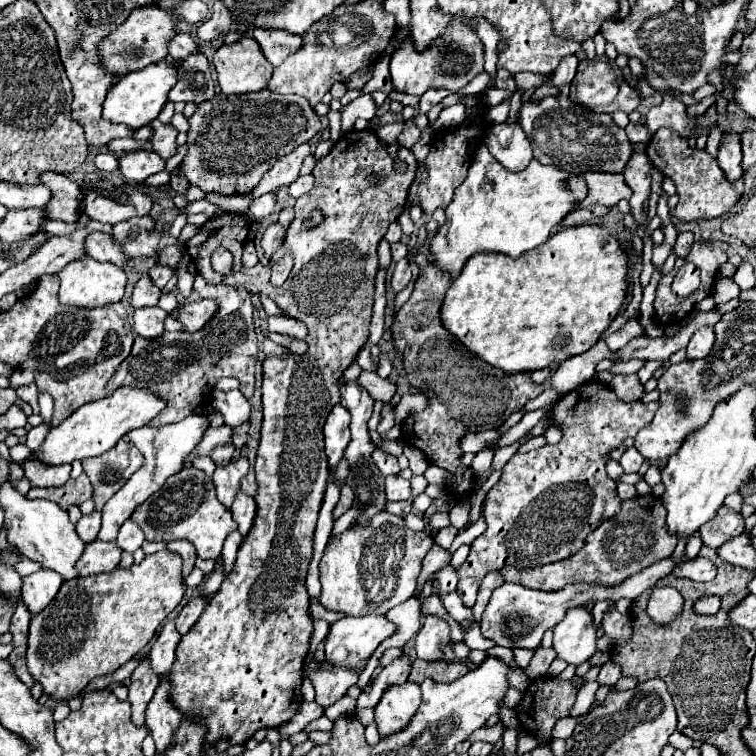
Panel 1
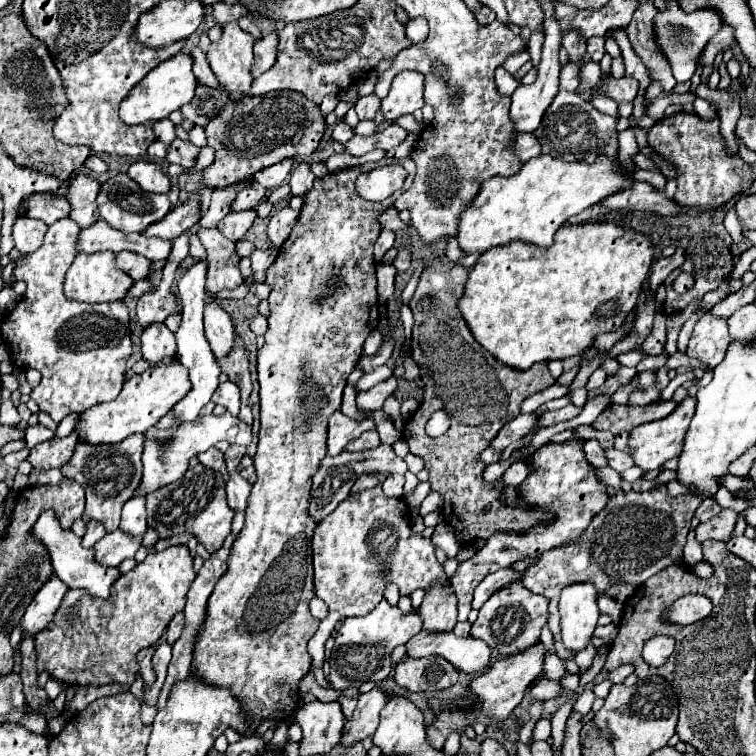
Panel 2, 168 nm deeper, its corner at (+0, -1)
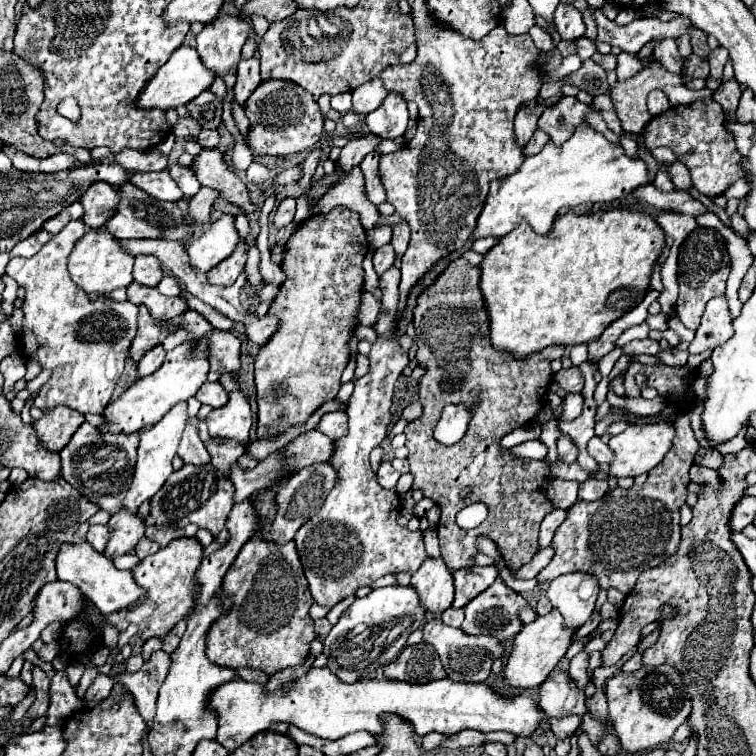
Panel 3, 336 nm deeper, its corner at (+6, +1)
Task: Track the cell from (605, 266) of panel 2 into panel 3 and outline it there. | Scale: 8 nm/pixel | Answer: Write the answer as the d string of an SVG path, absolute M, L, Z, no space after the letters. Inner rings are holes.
M609 210L609 212L597 212L597 214L589 214L589 216L577 216L573 212L559 216L551 228L551 232L547 236L539 236L535 234L529 224L519 224L513 232L509 232L507 236L499 238L499 242L483 256L483 262L479 264L481 268L481 280L479 280L479 288L485 300L485 308L487 308L487 316L489 316L489 338L495 350L505 350L515 358L527 358L547 346L553 344L561 344L561 346L577 346L577 344L587 344L591 340L595 340L597 336L601 336L601 332L617 318L621 318L625 312L629 312L629 308L637 306L641 302L641 296L645 296L647 288L649 288L649 280L651 280L651 270L653 270L653 262L661 256L661 250L665 246L665 234L659 228L659 224L655 222L653 216L645 214L645 212L631 212L631 210Z

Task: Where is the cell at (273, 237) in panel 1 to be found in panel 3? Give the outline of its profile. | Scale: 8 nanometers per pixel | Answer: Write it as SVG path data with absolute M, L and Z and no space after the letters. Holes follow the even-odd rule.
M285 198L277 204L275 214L273 214L273 224L277 230L289 226L295 218L295 198Z

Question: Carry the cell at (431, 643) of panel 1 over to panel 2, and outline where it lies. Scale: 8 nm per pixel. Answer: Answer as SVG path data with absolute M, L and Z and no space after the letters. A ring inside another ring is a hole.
M435 582L425 592L425 598L419 606L419 616L423 618L425 630L449 632L457 622L457 598L447 584Z

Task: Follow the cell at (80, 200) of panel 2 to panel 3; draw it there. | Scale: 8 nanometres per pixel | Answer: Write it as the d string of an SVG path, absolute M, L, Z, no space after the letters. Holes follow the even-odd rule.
M93 182L79 198L83 204L83 222L87 228L101 228L109 218L109 212L117 208L117 190L107 182Z

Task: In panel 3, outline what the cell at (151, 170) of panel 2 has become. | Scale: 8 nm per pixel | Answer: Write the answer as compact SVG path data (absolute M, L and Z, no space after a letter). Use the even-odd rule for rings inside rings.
M167 170L135 172L135 174L131 174L131 184L135 184L137 188L141 188L143 192L147 192L149 196L153 196L157 200L177 202L179 198L183 198L179 186L175 184L175 180L169 176Z

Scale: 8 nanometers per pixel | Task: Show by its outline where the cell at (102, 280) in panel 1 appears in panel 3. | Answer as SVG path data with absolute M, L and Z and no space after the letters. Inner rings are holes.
M99 228L99 230L89 230L73 248L71 256L69 256L69 274L71 274L71 280L83 288L87 294L109 294L121 286L129 286L133 276L131 276L131 270L133 270L133 256L127 254L113 236L109 236L105 232L105 228Z

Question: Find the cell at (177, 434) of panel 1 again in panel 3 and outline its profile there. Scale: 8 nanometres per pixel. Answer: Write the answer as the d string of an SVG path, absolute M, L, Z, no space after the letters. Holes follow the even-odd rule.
M241 390L231 392L229 402L207 416L207 426L211 438L231 438L245 442L251 430L251 406L245 394Z

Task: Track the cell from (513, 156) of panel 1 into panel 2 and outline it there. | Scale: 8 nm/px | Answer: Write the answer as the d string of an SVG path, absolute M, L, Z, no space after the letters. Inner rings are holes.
M519 134L517 142L515 142L515 154L523 162L539 156L541 154L541 146L539 146L539 140L535 138L535 134Z

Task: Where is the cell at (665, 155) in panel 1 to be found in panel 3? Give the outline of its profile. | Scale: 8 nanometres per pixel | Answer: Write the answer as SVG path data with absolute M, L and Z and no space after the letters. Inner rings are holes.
M713 98L697 100L689 106L673 106L667 112L655 116L643 130L645 146L657 148L667 146L675 152L677 160L681 160L693 180L693 188L701 194L715 198L723 194L735 180L745 178L745 168L741 164L741 154L737 152L733 136L729 136L723 128L723 108Z

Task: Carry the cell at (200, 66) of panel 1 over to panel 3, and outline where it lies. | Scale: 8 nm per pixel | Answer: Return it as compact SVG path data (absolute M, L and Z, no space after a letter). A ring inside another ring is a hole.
M205 90L185 106L187 106L187 116L199 122L201 128L213 128L213 130L219 128L223 106L221 106L221 100L217 100L213 92Z

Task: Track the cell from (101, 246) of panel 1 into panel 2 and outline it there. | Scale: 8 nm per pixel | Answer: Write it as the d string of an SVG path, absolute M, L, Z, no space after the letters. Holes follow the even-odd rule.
M119 252L117 254L117 266L123 272L131 274L131 278L135 282L153 276L153 262L143 258L143 256L139 256L139 254L133 254L133 252Z

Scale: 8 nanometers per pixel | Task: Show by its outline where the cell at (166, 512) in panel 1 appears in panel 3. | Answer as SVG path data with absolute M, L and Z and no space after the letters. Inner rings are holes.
M185 464L181 470L173 472L161 490L151 498L151 520L157 528L185 528L187 524L197 524L213 534L219 544L229 540L225 520L233 508L233 484L211 464L193 466Z

